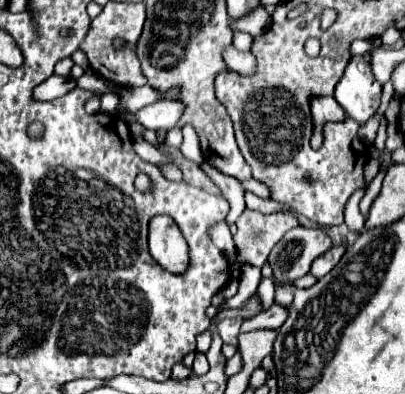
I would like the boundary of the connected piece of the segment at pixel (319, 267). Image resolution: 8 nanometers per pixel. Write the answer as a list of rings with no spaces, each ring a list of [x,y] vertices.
[[[342,245],[328,249],[328,253],[324,253],[322,257],[318,257],[318,261],[312,263],[312,271],[310,271],[310,273],[312,273],[316,279],[324,277],[324,275],[326,275],[328,271],[332,271],[332,267],[342,259],[344,251],[346,251],[346,249],[344,249]]]

